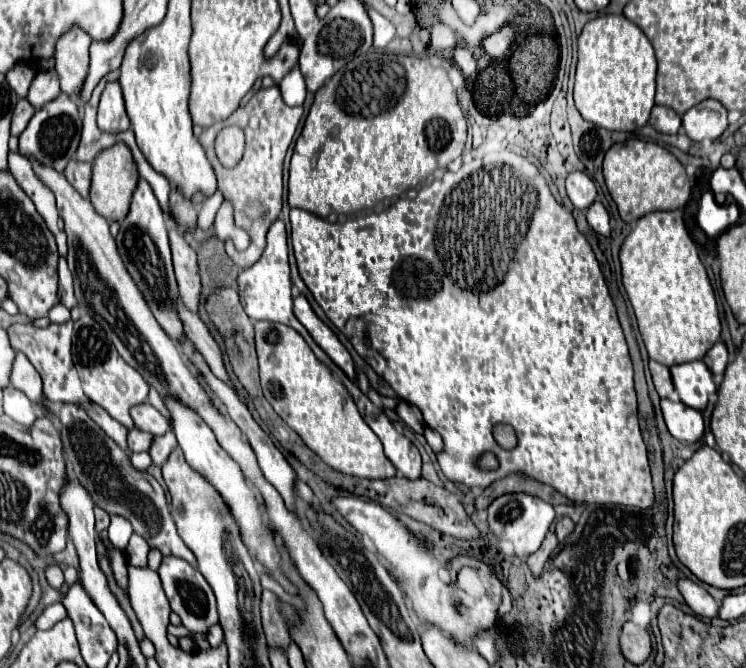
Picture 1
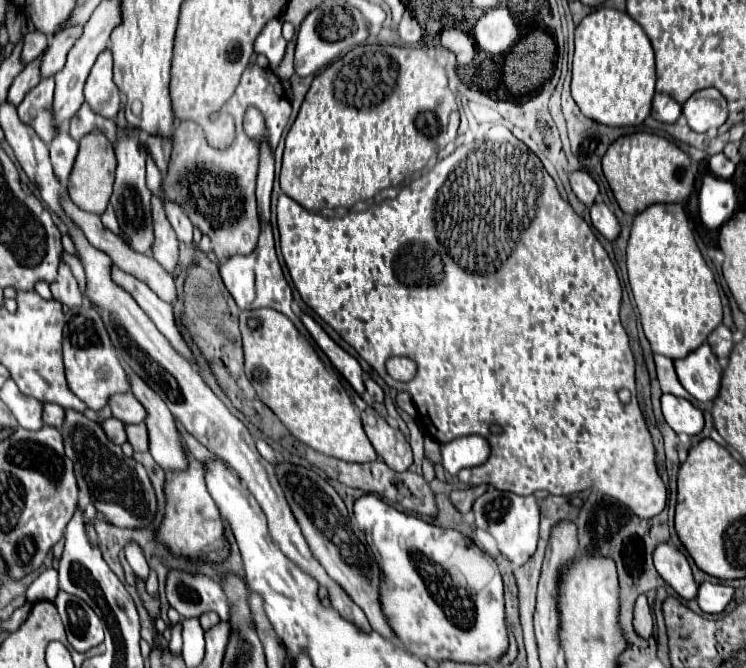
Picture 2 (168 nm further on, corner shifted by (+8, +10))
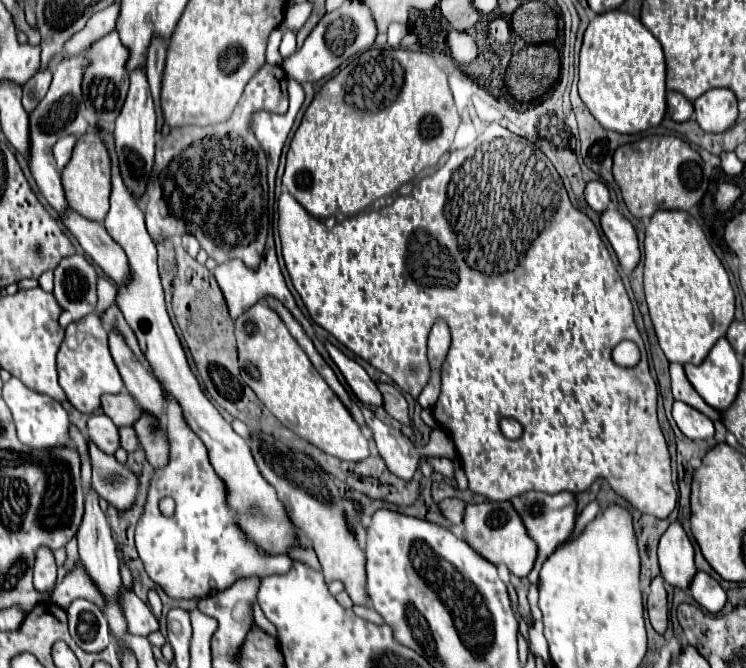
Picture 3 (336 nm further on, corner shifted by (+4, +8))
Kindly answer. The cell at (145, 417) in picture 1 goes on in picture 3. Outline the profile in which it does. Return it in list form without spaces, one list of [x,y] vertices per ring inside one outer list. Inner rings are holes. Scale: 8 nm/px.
[[[103,394],[101,396],[103,412],[113,420],[115,426],[133,426],[139,416],[139,408],[131,394]]]

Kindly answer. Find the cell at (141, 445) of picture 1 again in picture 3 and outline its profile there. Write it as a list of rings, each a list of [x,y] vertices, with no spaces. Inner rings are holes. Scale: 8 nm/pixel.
[[[93,414],[87,420],[87,436],[105,454],[113,454],[119,448],[117,426],[105,414]]]

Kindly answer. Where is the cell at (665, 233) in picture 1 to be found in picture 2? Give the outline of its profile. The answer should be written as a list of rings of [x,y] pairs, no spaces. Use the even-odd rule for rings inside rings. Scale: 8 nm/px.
[[[651,204],[633,218],[627,274],[643,332],[655,354],[685,358],[721,324],[723,310],[713,272],[705,264],[681,204]]]

